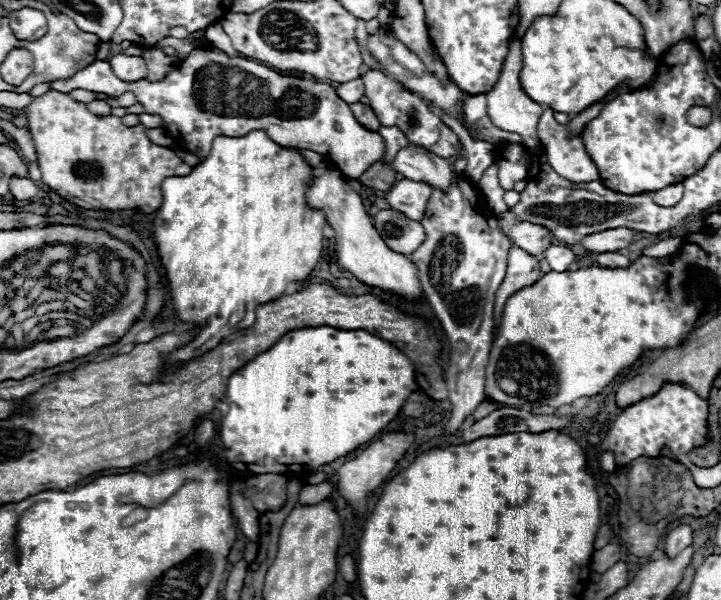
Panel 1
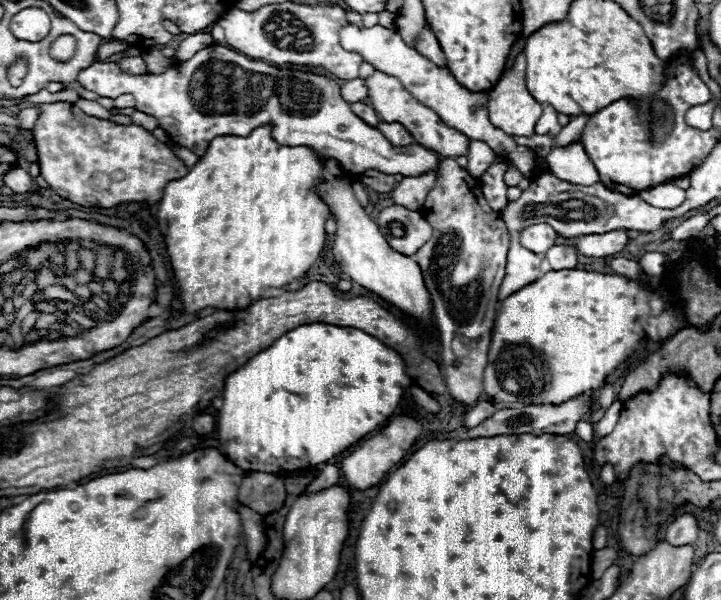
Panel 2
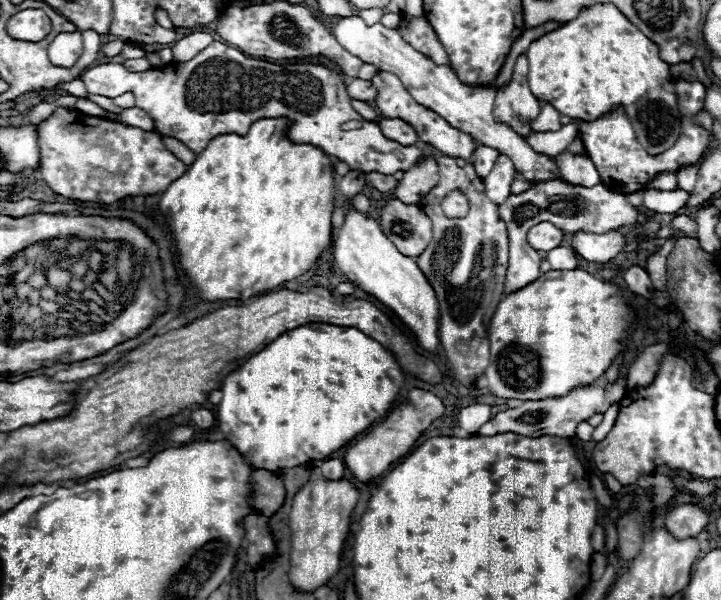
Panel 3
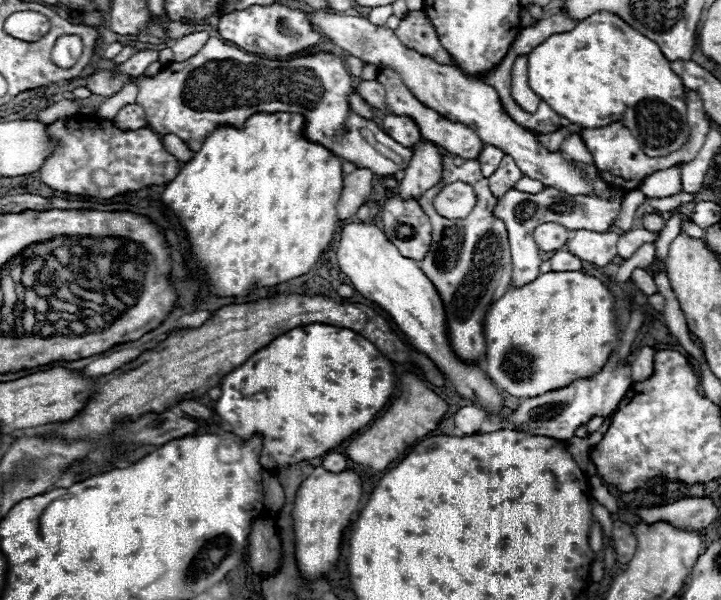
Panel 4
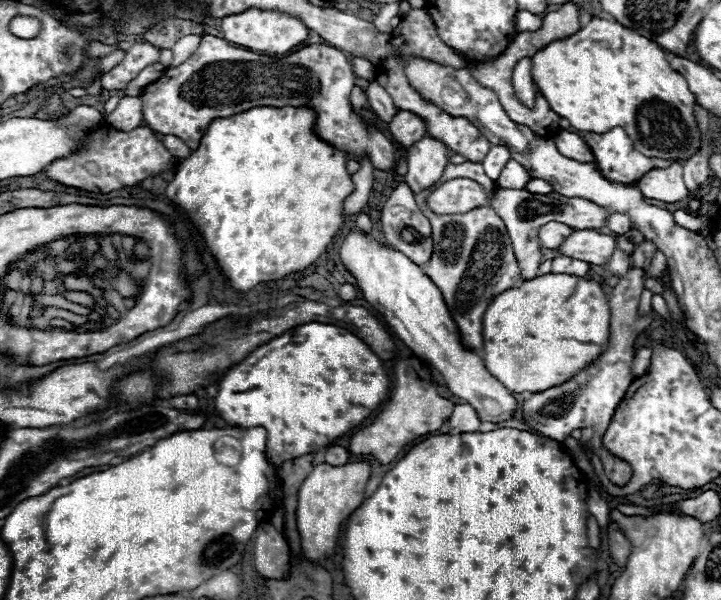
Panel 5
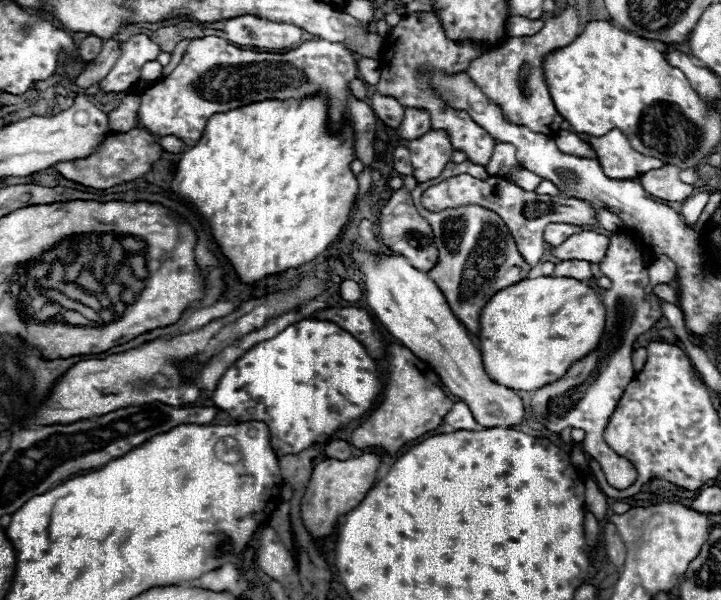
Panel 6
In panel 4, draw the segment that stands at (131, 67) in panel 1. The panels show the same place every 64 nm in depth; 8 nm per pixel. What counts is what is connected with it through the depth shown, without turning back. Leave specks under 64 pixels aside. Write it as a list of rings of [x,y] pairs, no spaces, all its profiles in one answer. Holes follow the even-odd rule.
[[[140,50],[138,54],[134,54],[130,60],[122,62],[118,66],[120,72],[126,72],[128,76],[138,76],[142,74],[152,62],[158,62],[158,52],[156,50]]]

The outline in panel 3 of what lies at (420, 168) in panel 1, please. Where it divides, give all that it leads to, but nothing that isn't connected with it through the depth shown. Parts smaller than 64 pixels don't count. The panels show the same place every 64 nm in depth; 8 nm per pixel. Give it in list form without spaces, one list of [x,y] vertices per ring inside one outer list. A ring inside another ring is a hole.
[[[214,40],[202,52],[198,52],[192,60],[174,62],[174,64],[164,66],[162,70],[128,72],[122,64],[98,64],[82,72],[80,80],[86,84],[90,94],[100,94],[106,98],[116,98],[124,92],[132,92],[136,96],[136,106],[154,120],[156,132],[180,140],[194,154],[200,154],[206,148],[206,144],[218,134],[234,132],[234,134],[246,136],[246,132],[256,120],[288,118],[292,122],[286,132],[290,142],[312,144],[320,148],[324,154],[336,156],[338,160],[346,162],[352,170],[382,172],[382,174],[406,172],[412,166],[416,166],[425,155],[416,146],[402,146],[394,140],[388,140],[376,122],[368,122],[362,116],[358,116],[350,106],[350,98],[346,96],[346,84],[342,82],[340,74],[334,68],[324,66],[324,64],[278,66],[278,64],[270,64],[270,62],[256,60],[250,56],[246,58],[246,54],[240,52],[238,48],[218,42],[218,40]]]

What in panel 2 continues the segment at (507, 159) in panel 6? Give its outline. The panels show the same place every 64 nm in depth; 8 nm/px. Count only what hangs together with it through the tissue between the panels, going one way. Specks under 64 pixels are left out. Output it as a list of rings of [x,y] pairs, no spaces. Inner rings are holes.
[[[470,140],[468,144],[468,166],[466,170],[474,176],[474,178],[480,178],[488,166],[494,162],[496,154],[494,150],[486,144],[486,142],[480,142],[480,140]]]

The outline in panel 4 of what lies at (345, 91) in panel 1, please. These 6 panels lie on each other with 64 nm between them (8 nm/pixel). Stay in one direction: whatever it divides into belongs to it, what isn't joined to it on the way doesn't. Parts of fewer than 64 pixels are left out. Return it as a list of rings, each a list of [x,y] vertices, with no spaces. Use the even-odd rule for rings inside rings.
[[[362,80],[362,82],[360,82],[358,86],[354,86],[352,90],[354,90],[358,96],[362,96],[372,108],[380,108],[384,114],[388,114],[386,102],[384,102],[386,92],[384,92],[382,84],[378,84],[376,80]]]

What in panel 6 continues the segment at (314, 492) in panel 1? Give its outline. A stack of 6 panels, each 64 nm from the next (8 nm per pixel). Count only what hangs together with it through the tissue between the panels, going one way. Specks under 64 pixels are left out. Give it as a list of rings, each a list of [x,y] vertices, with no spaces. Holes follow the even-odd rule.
[[[332,440],[326,444],[326,456],[328,458],[348,460],[348,458],[352,458],[352,454],[354,454],[354,448],[344,440]]]

